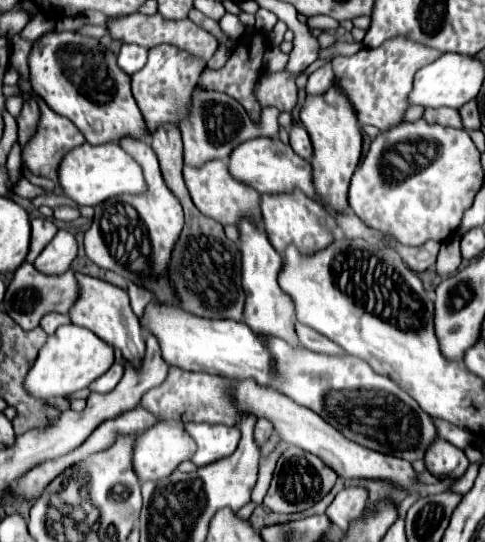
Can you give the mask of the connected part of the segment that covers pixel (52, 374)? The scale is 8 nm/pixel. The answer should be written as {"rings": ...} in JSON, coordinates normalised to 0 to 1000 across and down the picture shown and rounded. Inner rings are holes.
{"rings":[[[151,596],[130,600],[97,625],[89,644],[80,648],[76,666],[68,670],[64,685],[52,696],[52,721],[64,732],[76,736],[109,736],[109,732],[130,732],[142,725],[155,725],[163,718],[175,718],[208,696],[225,677],[233,673],[233,640],[208,629],[196,614],[188,614],[175,603],[159,603]]]}

